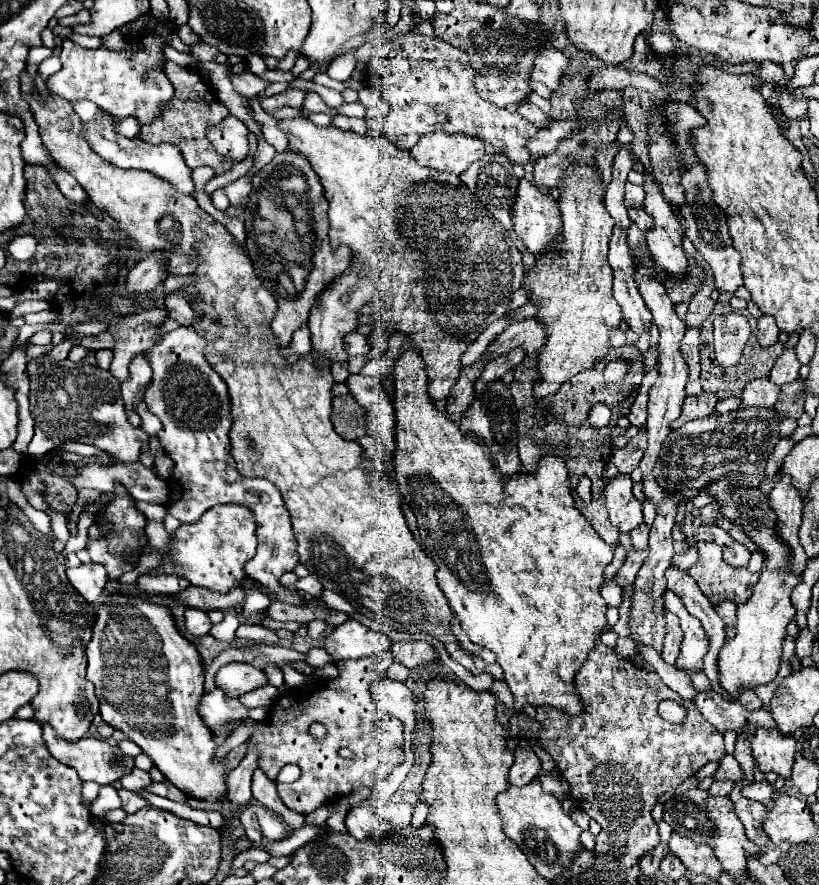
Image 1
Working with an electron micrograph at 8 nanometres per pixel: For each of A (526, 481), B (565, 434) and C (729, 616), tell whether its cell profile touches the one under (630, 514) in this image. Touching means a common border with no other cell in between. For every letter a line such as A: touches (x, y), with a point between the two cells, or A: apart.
A: apart
B: touches (608, 512)
C: apart

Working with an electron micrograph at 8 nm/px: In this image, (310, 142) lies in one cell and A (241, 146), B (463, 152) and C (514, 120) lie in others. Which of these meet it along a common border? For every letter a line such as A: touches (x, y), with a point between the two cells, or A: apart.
A: apart
B: touches (430, 166)
C: touches (395, 144)

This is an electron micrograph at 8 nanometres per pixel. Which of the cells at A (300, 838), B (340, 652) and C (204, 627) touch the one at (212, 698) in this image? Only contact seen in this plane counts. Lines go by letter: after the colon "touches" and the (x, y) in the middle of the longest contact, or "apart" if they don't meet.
A: apart
B: apart
C: apart

